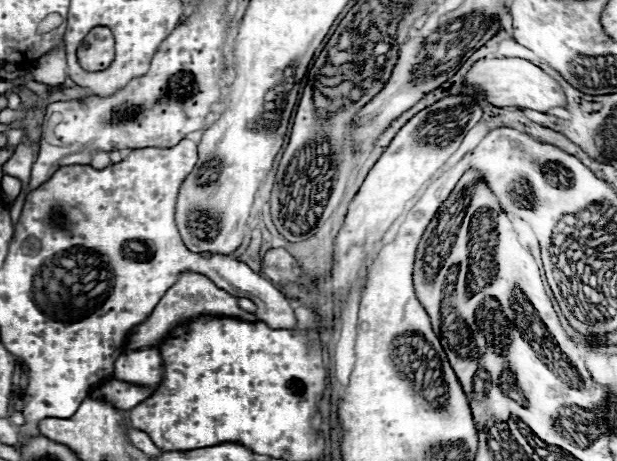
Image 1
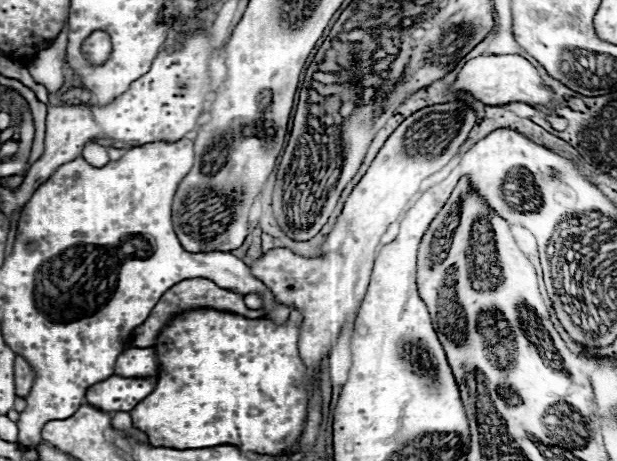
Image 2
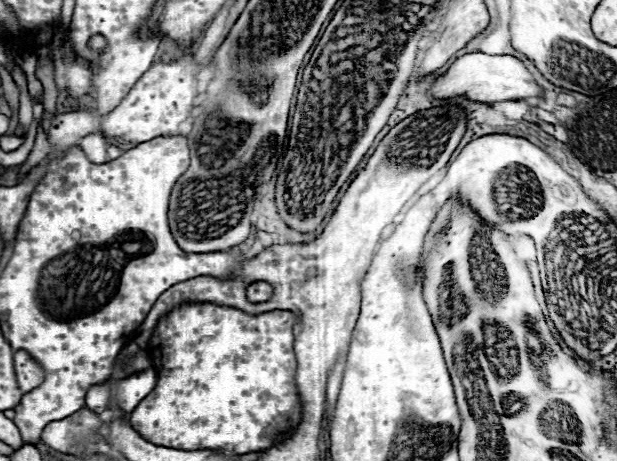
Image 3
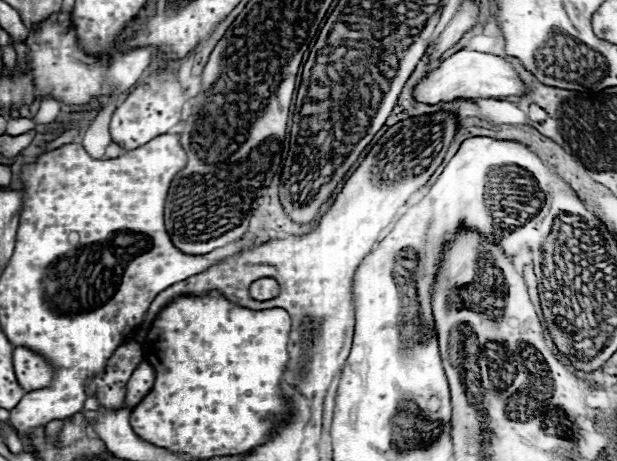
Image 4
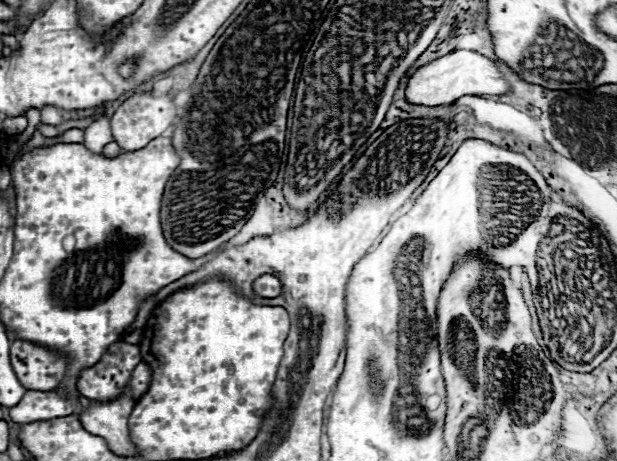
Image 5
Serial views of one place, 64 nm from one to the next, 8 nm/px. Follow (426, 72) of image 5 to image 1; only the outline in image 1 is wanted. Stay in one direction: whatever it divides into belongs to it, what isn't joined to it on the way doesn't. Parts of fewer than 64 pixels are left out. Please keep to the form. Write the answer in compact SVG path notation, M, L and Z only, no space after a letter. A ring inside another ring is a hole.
M482 58L468 68L464 76L464 84L480 92L492 106L498 106L498 108L516 106L516 108L546 112L550 108L566 106L566 96L562 88L538 66L534 66L524 58Z

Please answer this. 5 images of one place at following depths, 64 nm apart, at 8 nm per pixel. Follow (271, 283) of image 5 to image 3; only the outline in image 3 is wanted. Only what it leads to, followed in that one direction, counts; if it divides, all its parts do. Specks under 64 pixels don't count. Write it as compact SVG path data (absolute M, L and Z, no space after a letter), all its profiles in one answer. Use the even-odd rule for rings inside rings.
M262 280L252 282L248 286L248 300L250 302L266 302L266 300L270 300L272 292L274 292L274 288L272 288L270 282L262 282Z

